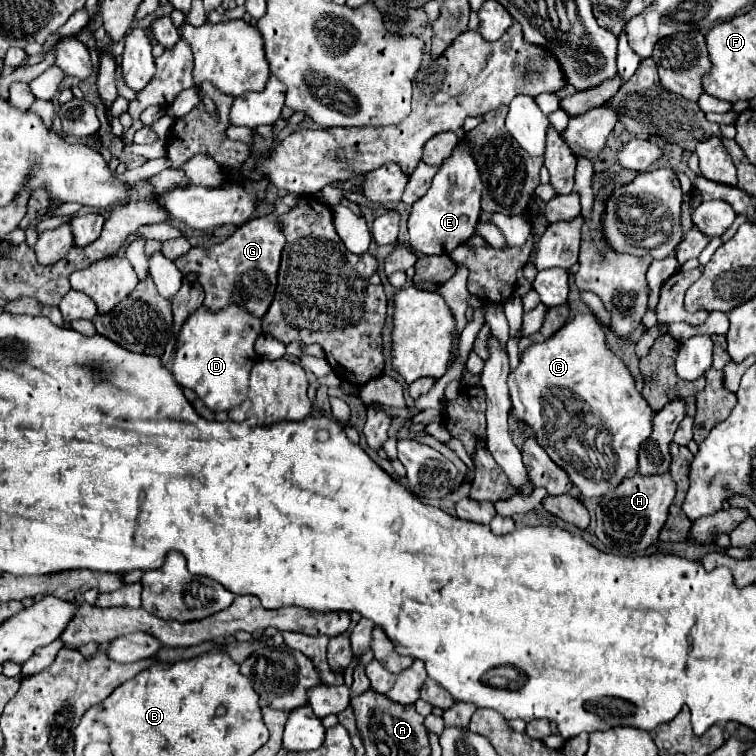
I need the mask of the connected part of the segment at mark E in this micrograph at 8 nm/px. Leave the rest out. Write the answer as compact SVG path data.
M461 145L455 147L453 155L445 159L439 173L433 177L433 183L419 201L413 203L409 215L409 241L417 253L423 255L441 255L451 253L455 247L465 243L479 221L481 213L481 177L477 163L469 151L469 147Z

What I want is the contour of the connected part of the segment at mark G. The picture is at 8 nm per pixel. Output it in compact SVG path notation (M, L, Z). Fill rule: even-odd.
M269 213L259 219L251 219L241 225L227 241L213 247L191 247L189 253L175 259L175 265L187 273L197 273L199 283L205 289L205 303L215 311L225 307L229 301L239 301L253 311L253 315L265 315L269 309L275 287L277 271L281 263L281 251L285 247L285 235L281 231L281 221L277 213ZM261 273L261 275L259 275Z

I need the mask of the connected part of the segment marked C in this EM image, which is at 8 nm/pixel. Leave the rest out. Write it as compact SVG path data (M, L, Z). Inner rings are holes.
M577 315L565 327L561 327L553 337L545 339L543 343L533 343L529 345L521 355L519 355L519 365L517 369L511 371L509 375L509 393L511 393L511 417L517 421L525 421L533 433L537 443L547 451L547 455L569 475L569 479L577 485L577 489L583 493L583 497L597 497L605 495L613 487L617 487L629 473L635 473L639 469L637 463L637 453L641 443L651 435L651 425L653 425L653 409L645 399L637 393L635 389L635 379L629 373L629 369L623 365L621 359L617 359L607 347L605 347L605 335L601 325L593 315ZM553 389L569 389L579 401L583 401L589 409L591 415L601 419L601 429L595 437L593 445L587 445L589 449L569 449L569 433L567 427L557 421L557 425L551 425L553 429L547 429L545 425L545 395Z

